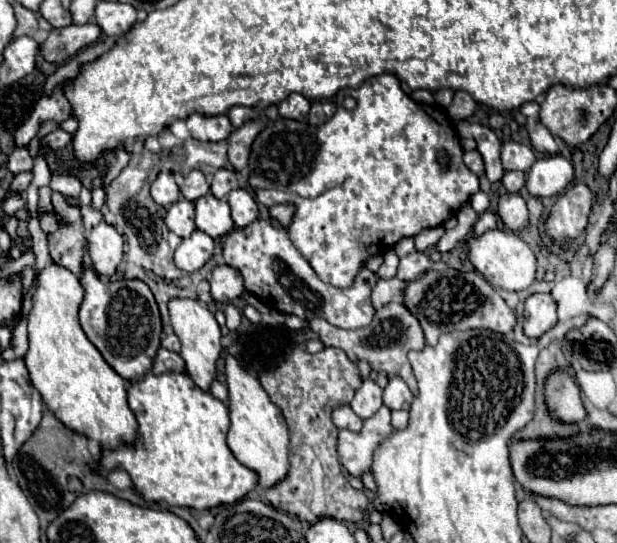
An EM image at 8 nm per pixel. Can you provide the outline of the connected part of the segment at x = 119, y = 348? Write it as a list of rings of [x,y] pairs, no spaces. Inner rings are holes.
[[[85,270],[85,274],[81,276],[81,284],[85,288],[85,298],[79,308],[79,320],[87,338],[93,342],[93,346],[101,352],[105,362],[121,378],[133,380],[133,378],[143,376],[151,368],[159,342],[161,342],[159,308],[149,286],[141,280],[107,282],[107,280],[101,280],[93,270]],[[121,328],[135,328],[133,340],[139,340],[139,344],[127,344],[127,340],[119,342],[117,332]]]

